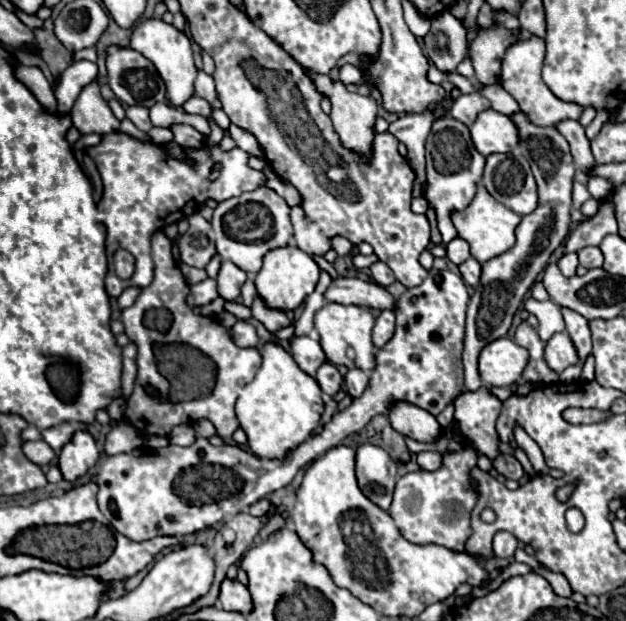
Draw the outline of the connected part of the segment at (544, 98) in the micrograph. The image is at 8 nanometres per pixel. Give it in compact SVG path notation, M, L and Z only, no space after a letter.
M529 38L511 44L501 60L501 86L517 100L519 108L539 126L555 126L557 122L567 118L579 120L583 114L583 106L557 98L541 78L545 52L546 44L543 38Z

